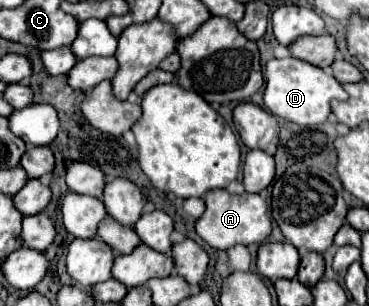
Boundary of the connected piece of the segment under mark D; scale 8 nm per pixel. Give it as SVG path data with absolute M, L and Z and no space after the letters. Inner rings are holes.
M294 57L270 59L264 67L264 79L266 79L264 103L266 103L268 111L282 117L282 119L286 119L286 121L304 125L304 127L324 123L330 115L330 101L332 99L340 99L340 101L348 99L348 93L332 77L330 71L318 69L310 63L298 61Z

